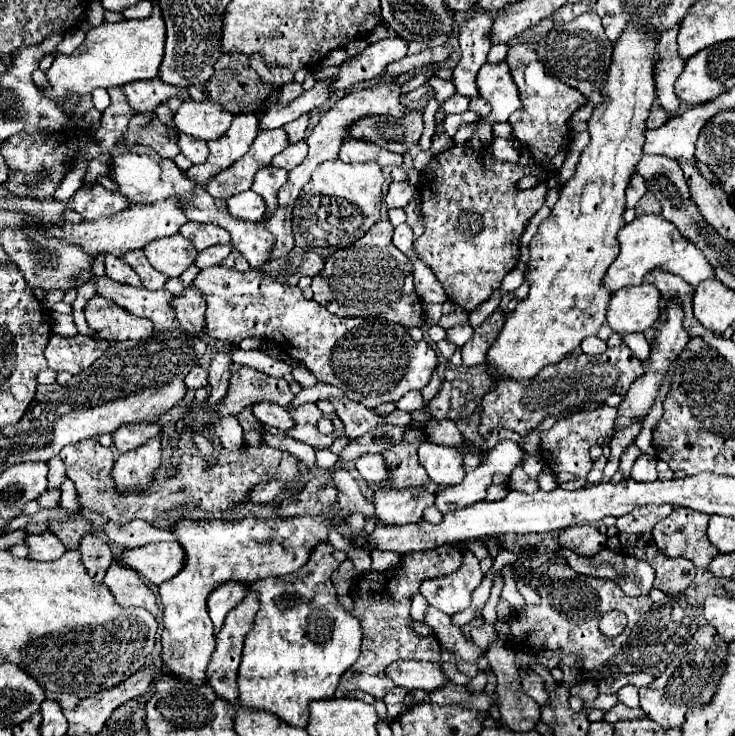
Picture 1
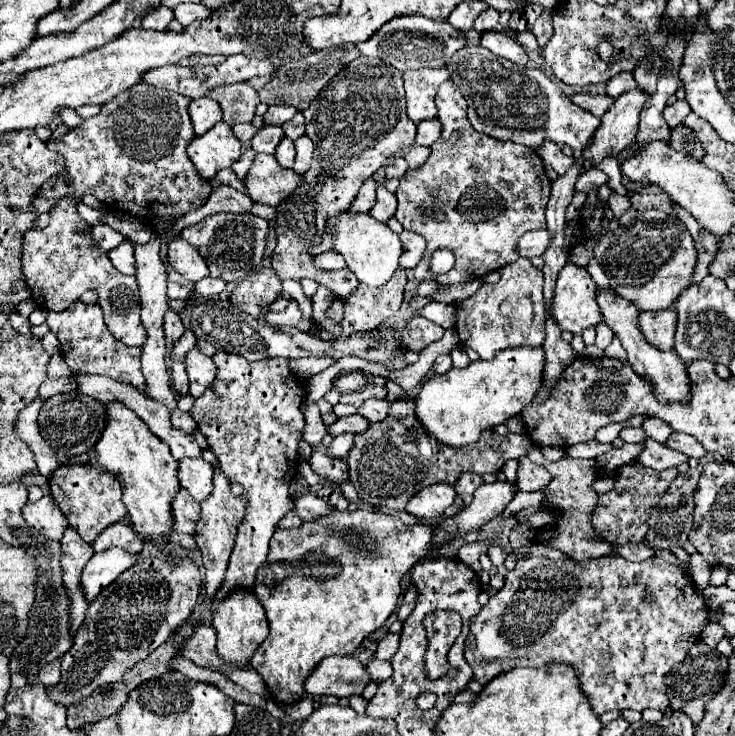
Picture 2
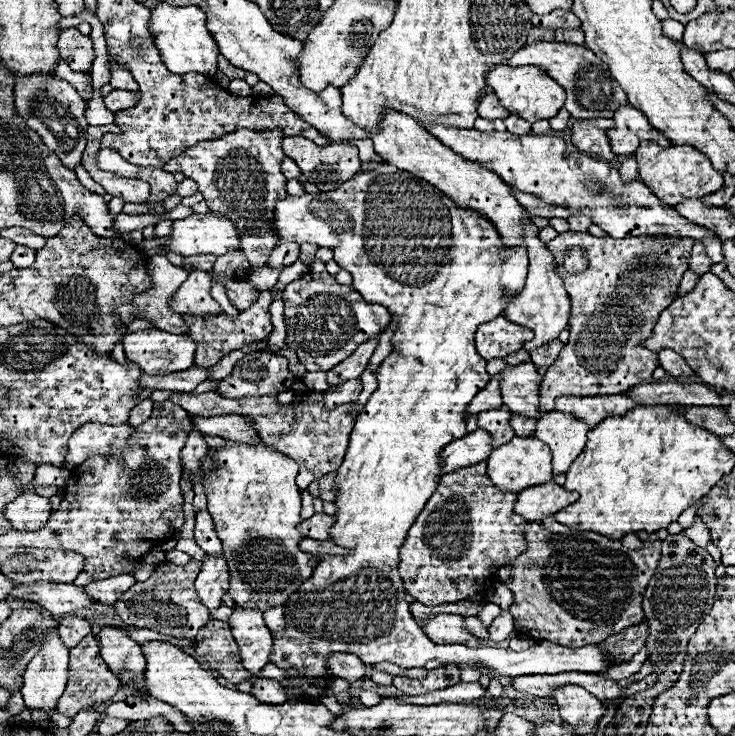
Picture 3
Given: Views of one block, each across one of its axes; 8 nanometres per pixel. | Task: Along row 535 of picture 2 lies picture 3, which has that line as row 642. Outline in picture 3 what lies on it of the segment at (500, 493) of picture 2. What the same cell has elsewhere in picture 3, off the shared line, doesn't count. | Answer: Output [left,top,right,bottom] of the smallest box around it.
[424,614,474,644]

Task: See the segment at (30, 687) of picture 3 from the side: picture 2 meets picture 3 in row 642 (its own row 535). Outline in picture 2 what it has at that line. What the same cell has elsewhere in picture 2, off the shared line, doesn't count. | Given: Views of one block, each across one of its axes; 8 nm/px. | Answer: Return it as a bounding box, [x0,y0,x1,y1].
[22,496,68,540]

